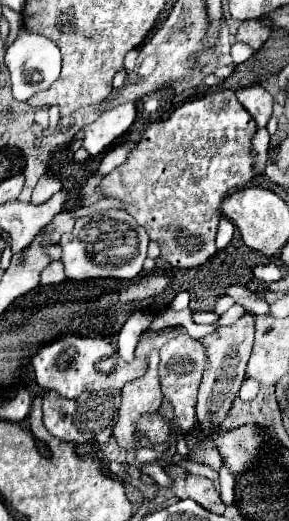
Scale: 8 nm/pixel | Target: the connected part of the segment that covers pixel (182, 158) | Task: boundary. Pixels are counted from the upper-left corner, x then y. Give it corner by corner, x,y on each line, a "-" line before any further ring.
221,90
221,92
215,92
215,94
205,94
201,98
195,98
195,100
189,100
185,104
181,104
167,120
163,122
153,122
141,136
141,142
139,146
129,154
129,158
117,166
113,172
109,172
107,176
103,176
103,182
101,182
101,192
105,198
119,198
125,202
125,208
127,212
147,230
149,238
155,240
159,246
161,246
161,258
171,266
171,268
195,268
195,266
201,266
205,264
213,254
215,254
215,234
217,234
217,224
219,224
219,218
221,218
221,202
223,198
235,190
235,188
241,188
243,184
247,184
251,178
253,178
253,154
251,154
251,138
253,134
257,132
257,126
255,126
255,120
251,118
251,114
247,114
247,110
237,102
235,98
235,92
233,90

